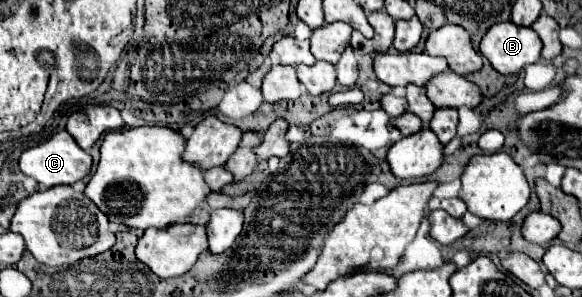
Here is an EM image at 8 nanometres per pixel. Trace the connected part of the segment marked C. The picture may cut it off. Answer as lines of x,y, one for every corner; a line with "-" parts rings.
62,130
58,134
54,134
50,140
22,152
20,156
20,170
34,178
38,184
42,184
44,188
52,188
52,186
60,186
60,184
74,184
78,180
84,180
90,174
92,168
92,156
86,150
80,150
80,146
76,146
76,142
72,140
72,136

